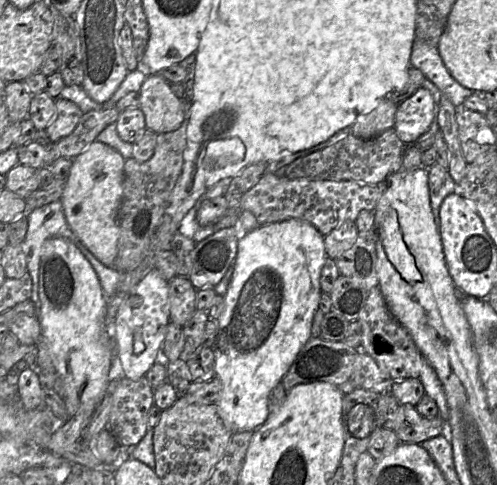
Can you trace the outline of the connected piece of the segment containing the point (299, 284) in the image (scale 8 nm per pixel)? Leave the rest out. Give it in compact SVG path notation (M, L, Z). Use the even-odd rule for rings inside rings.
M276 222L268 225L261 225L258 228L247 232L238 240L237 255L234 263L234 271L224 296L224 310L217 319L218 335L214 345L215 355L215 377L221 384L220 396L216 402L217 409L225 424L233 431L255 431L262 426L270 415L269 395L273 387L281 382L282 377L289 370L298 352L310 339L312 320L319 307L320 295L320 273L326 259L324 246L324 236L320 232L305 222Z

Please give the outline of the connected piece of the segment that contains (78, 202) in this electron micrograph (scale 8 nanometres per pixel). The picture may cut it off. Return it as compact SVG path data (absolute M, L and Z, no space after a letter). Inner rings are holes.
M92 142L73 159L61 197L64 215L71 230L105 266L114 268L118 254L119 208L123 196L125 159L114 148Z

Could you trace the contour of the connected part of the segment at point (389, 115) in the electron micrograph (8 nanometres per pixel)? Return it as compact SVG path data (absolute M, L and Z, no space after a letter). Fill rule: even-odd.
M384 98L367 114L357 118L349 133L360 139L370 139L394 127L398 105Z

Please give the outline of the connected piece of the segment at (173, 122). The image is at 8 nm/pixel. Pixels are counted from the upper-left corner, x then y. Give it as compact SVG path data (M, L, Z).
M159 73L146 77L139 95L148 130L167 133L182 125L186 117L181 100L171 91L170 82Z

